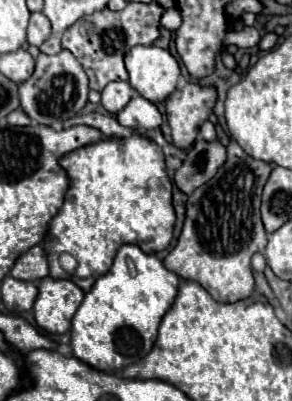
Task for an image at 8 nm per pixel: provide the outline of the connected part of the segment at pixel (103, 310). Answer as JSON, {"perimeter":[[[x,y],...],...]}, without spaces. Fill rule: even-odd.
{"perimeter":[[[122,245],[112,269],[86,293],[72,319],[70,345],[74,357],[104,373],[118,373],[146,357],[154,347],[166,309],[174,303],[178,285],[180,277],[168,271],[156,255],[144,253],[138,245]]]}

